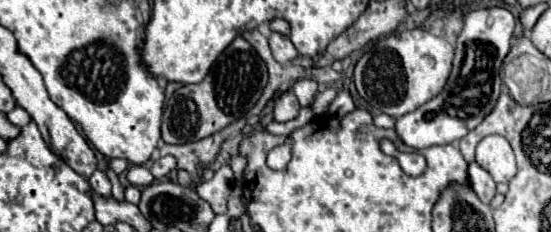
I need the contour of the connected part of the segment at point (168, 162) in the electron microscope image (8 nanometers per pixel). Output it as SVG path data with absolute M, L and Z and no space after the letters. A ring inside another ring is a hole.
M164 156L164 158L160 158L160 160L154 162L154 166L152 166L150 172L154 174L154 178L164 178L164 176L168 176L174 168L176 168L176 158Z

